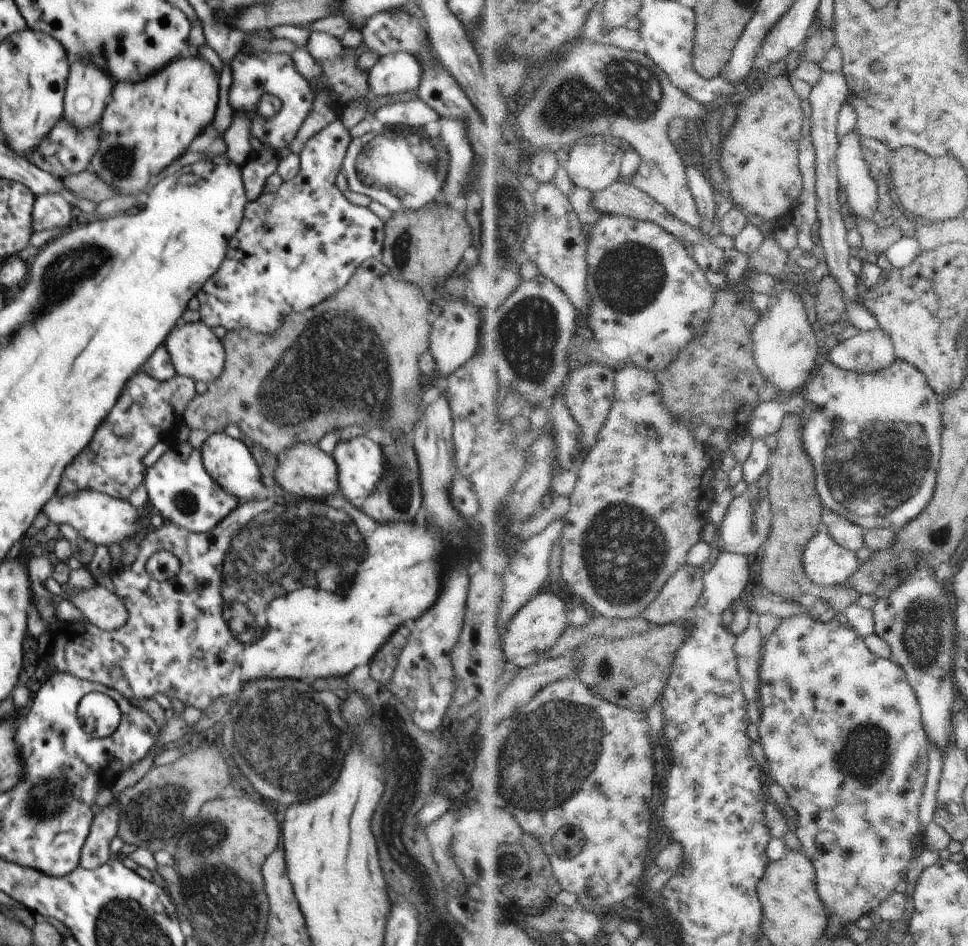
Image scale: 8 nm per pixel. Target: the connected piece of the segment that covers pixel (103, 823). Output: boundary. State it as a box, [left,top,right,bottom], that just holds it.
[80,801,120,870]

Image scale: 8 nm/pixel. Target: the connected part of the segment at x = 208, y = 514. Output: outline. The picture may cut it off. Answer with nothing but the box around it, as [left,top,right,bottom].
[143,449,240,533]

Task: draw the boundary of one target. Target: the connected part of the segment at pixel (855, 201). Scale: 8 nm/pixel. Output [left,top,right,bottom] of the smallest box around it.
[839,130,881,220]

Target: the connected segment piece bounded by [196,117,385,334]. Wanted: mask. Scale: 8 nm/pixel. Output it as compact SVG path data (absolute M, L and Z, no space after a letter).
M338 117L337 120L334 120L334 122L328 124L326 128L318 132L318 134L307 140L300 154L298 154L300 172L296 174L294 179L283 181L276 192L262 193L257 200L249 201L246 204L242 223L236 234L230 238L226 258L224 258L216 273L211 278L208 278L208 281L202 286L202 290L196 294L200 302L201 322L204 322L210 329L219 326L224 327L227 331L248 328L259 334L272 334L272 332L280 329L283 319L288 314L309 310L332 298L332 296L335 296L337 292L340 292L350 282L352 276L356 274L358 266L362 266L368 258L380 257L385 240L385 224L367 207L355 206L352 202L349 202L348 198L345 198L344 194L336 188L336 176L343 169L344 156L350 142L352 142L350 132L348 132L348 128L342 124Z

